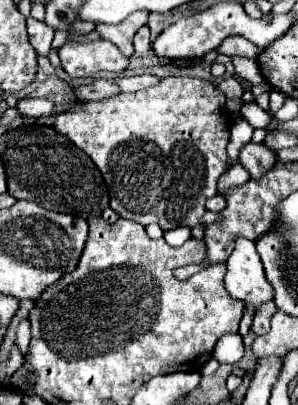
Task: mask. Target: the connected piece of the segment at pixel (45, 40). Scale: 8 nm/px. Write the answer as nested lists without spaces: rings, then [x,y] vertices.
[[[28,17],[26,23],[28,23],[28,41],[34,47],[36,55],[48,57],[50,45],[52,45],[52,37],[54,37],[54,29],[50,29],[46,23],[36,21],[32,17]]]

